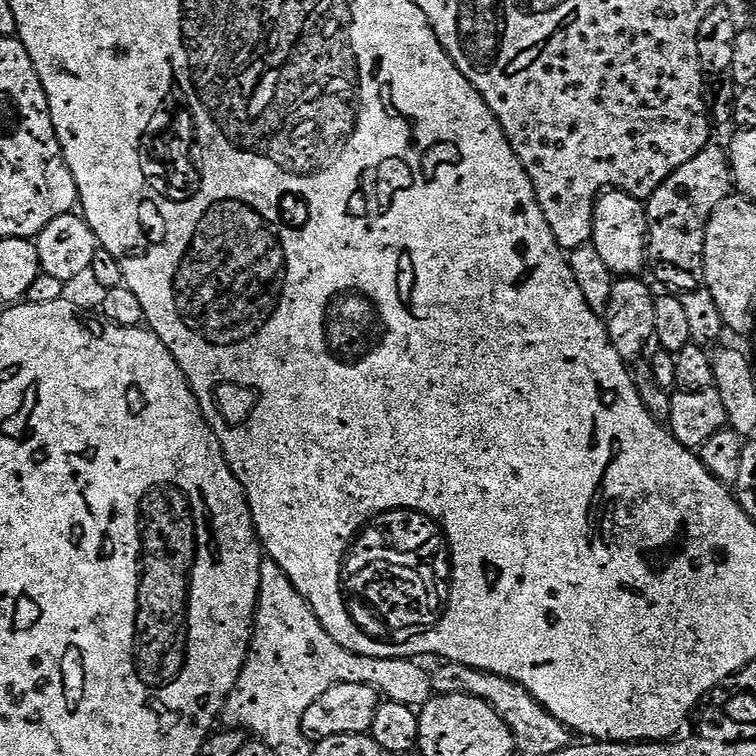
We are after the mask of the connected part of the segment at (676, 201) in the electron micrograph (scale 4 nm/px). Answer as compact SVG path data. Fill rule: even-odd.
M716 142L709 143L686 166L678 166L658 190L648 197L646 211L648 213L648 259L647 267L652 268L652 276L660 284L665 284L665 289L675 290L683 294L693 292L695 288L701 287L704 278L704 247L706 246L706 226L718 210L718 206L726 197L733 195L734 185L732 183L732 165L728 162L728 153L723 147L719 148Z

